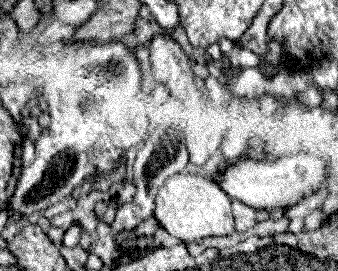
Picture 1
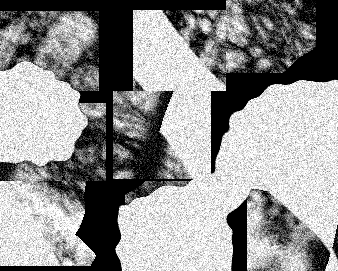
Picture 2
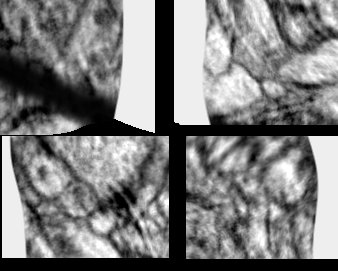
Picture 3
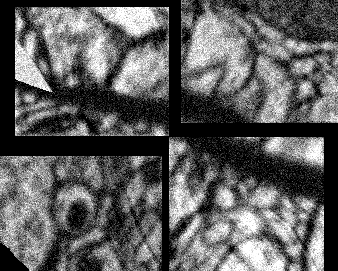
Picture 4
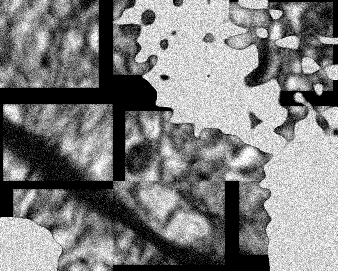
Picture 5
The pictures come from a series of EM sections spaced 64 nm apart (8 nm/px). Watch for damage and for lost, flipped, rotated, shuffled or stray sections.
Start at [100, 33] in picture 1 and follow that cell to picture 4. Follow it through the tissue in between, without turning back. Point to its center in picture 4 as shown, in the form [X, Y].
[102, 266]

